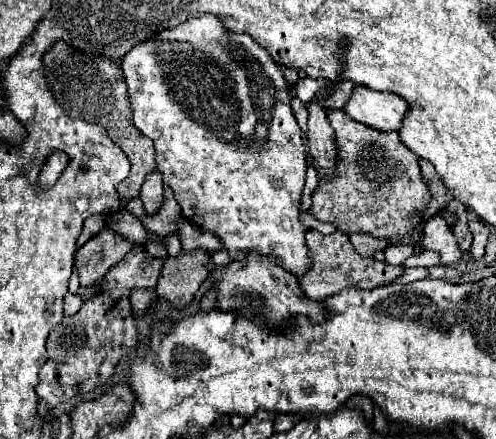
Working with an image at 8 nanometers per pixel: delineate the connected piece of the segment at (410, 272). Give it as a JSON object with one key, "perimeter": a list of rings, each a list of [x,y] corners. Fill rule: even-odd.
{"perimeter":[[[416,267],[416,268],[406,268],[404,273],[399,276],[393,284],[409,284],[411,282],[425,279],[428,275],[428,270],[423,267]]]}

